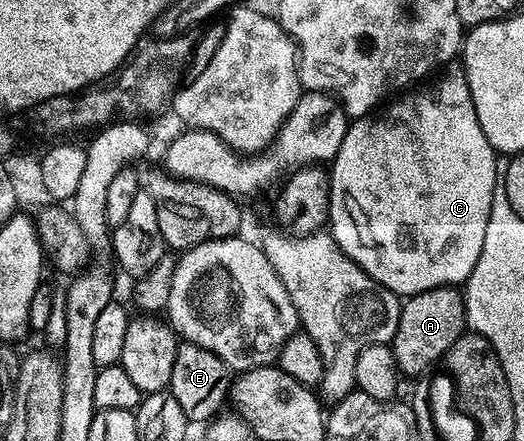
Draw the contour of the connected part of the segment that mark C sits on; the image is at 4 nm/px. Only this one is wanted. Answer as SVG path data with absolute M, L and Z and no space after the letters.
M461 68L453 69L449 70L451 73L447 77L440 78L435 85L430 85L427 89L415 88L413 91L403 92L401 96L394 99L399 99L399 101L391 100L389 102L390 110L383 117L376 118L371 125L369 116L351 120L346 126L346 134L340 143L340 151L336 151L334 160L328 165L330 175L329 236L333 237L340 251L351 257L369 277L376 279L376 283L380 283L388 291L397 293L402 299L441 285L458 287L470 278L472 267L476 267L476 259L480 259L480 251L484 247L484 231L488 231L488 219L492 211L492 195L500 184L500 179L496 175L496 159L499 154L488 143L488 139L480 127L480 119L476 115L476 107L472 103L472 91L468 87L465 72Z

